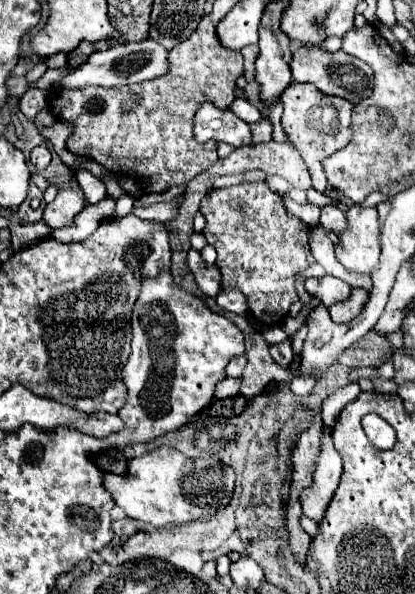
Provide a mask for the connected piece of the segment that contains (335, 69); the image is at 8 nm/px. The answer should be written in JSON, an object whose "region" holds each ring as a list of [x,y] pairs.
{"region":[[[302,45],[292,53],[290,71],[292,71],[292,83],[312,83],[322,93],[336,95],[352,103],[358,103],[360,99],[366,99],[372,93],[372,69],[364,61],[344,53],[342,49],[330,53],[320,45]]]}

